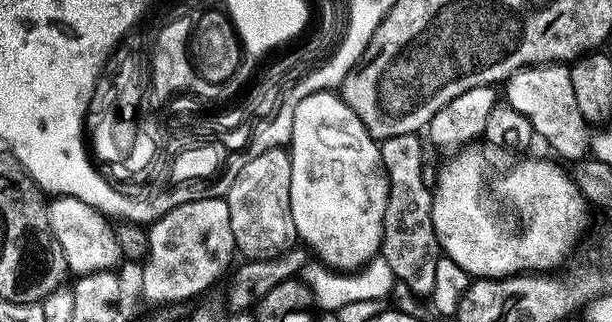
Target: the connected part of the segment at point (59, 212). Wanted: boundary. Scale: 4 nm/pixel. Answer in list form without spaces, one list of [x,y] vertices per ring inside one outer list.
[[[56,196],[47,203],[48,229],[55,245],[63,250],[69,271],[73,275],[94,274],[97,270],[112,270],[122,262],[117,242],[117,227],[108,223],[109,215],[82,204],[77,198]]]

